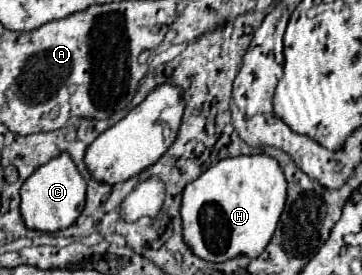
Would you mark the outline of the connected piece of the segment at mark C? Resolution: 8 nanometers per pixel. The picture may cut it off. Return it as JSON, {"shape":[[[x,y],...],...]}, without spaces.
{"shape":[[[67,152],[37,168],[21,186],[21,216],[29,230],[57,232],[69,228],[85,206],[85,180]]]}

